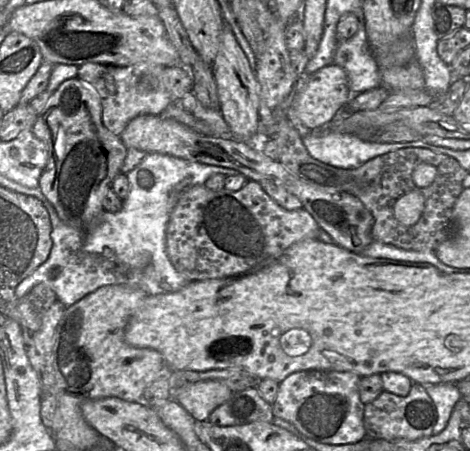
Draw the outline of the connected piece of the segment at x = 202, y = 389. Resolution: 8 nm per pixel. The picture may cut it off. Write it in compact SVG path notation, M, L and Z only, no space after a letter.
M205 380L179 388L173 392L172 399L177 401L195 421L207 421L209 415L232 394L222 382Z

